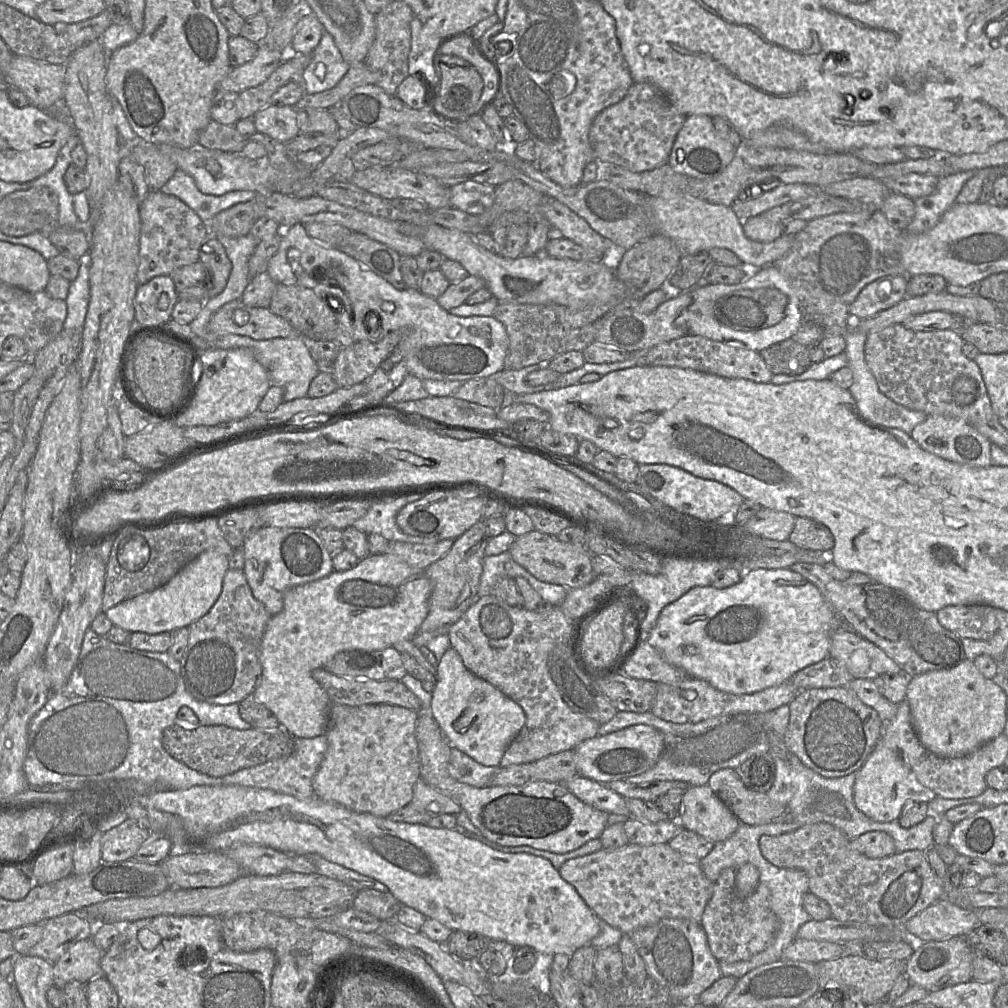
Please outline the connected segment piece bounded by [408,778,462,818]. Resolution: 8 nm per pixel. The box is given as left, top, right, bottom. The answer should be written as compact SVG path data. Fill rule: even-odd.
M422 778L416 782L412 799L408 805L431 818L441 814L456 816L462 810L455 800L433 788Z

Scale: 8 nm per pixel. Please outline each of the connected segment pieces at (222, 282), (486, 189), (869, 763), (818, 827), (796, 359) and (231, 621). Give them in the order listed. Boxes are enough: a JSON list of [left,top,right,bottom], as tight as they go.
[[199,237,232,296],[449,181,494,215],[853,738,936,822],[759,822,943,927],[759,338,812,374],[181,570,270,705]]

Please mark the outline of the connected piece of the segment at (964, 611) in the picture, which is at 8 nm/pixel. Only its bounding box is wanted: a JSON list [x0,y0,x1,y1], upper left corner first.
[936,604,998,639]

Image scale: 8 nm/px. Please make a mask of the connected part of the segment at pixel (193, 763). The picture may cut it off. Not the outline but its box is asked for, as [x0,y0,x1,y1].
[162,722,294,777]

